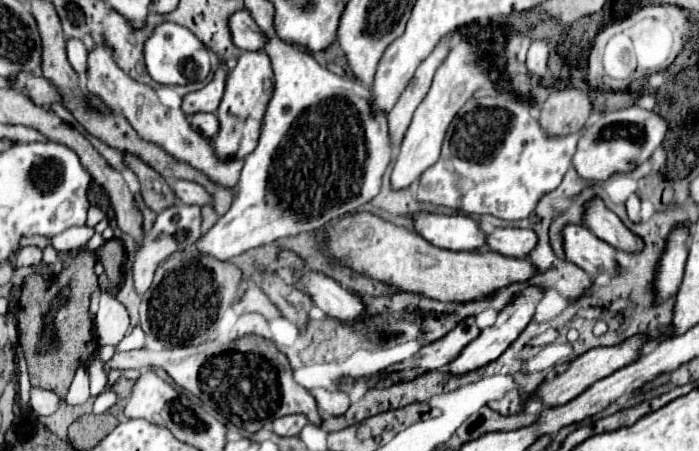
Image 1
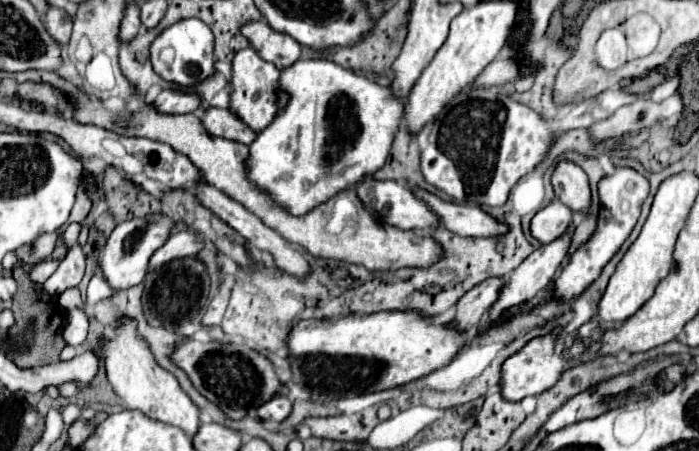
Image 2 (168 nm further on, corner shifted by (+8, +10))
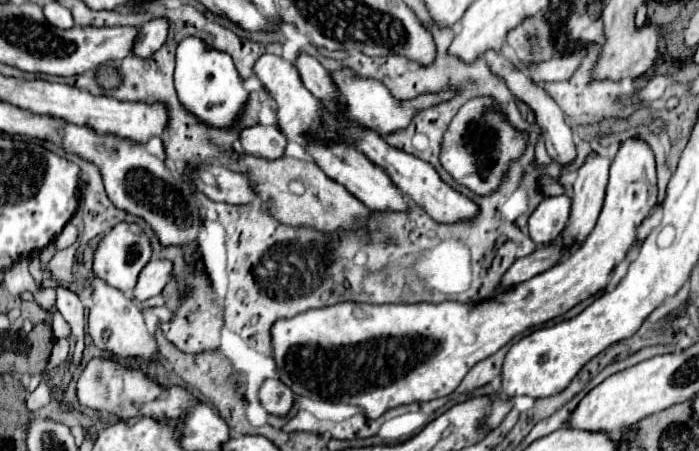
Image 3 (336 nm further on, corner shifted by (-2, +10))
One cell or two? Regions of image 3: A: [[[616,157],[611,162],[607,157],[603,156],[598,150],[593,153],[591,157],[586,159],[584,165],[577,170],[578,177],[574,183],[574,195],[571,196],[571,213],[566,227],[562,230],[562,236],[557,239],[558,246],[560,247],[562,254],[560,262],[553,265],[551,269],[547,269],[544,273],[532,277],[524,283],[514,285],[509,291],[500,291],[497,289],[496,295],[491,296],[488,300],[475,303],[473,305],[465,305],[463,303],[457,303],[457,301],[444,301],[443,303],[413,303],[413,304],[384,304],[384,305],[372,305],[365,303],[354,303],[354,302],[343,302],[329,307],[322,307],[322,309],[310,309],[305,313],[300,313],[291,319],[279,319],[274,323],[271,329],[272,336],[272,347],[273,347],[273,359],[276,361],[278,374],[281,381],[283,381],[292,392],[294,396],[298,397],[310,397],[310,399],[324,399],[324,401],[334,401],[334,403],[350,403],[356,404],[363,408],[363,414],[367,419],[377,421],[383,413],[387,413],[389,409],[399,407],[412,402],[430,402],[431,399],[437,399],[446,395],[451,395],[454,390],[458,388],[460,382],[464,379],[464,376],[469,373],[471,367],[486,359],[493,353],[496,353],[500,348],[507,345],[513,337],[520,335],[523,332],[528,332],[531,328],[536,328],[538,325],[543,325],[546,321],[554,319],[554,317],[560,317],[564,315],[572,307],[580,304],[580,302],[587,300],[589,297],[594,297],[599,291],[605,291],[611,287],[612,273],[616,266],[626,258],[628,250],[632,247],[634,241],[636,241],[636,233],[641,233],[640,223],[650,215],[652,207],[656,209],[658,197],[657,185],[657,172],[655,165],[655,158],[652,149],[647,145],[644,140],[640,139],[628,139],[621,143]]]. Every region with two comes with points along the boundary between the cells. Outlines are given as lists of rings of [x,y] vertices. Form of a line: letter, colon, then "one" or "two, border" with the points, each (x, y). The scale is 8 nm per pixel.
A: two, border (611, 162), (601, 209), (593, 228), (580, 244), (564, 255)

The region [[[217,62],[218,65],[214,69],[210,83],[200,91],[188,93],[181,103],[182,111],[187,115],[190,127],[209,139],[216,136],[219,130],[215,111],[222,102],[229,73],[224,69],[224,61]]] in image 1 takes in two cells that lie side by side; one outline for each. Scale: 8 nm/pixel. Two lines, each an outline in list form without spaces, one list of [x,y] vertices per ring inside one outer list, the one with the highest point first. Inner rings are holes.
[[[217,61],[218,65],[214,69],[214,75],[208,85],[200,91],[188,93],[182,103],[182,111],[190,116],[198,112],[215,112],[222,102],[222,96],[226,88],[228,71],[224,69],[224,61]]]
[[[198,112],[187,116],[187,119],[190,127],[200,135],[203,135],[203,137],[211,139],[218,133],[219,121],[215,112]]]

